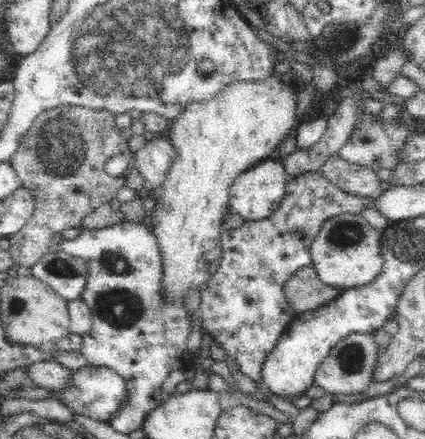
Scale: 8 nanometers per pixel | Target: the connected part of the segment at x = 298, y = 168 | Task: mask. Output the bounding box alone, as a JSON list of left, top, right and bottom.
[281,87,364,178]

